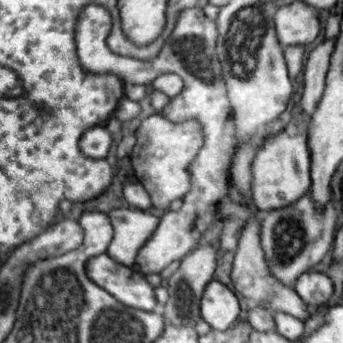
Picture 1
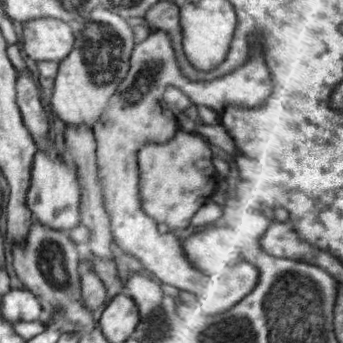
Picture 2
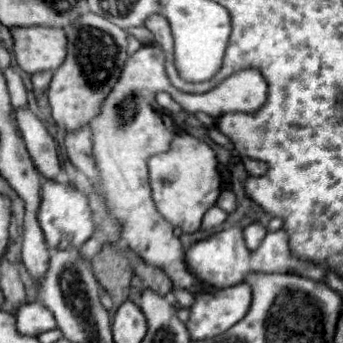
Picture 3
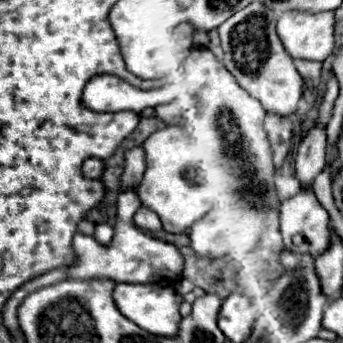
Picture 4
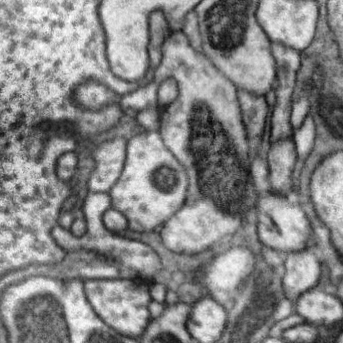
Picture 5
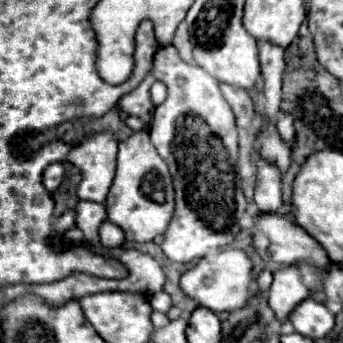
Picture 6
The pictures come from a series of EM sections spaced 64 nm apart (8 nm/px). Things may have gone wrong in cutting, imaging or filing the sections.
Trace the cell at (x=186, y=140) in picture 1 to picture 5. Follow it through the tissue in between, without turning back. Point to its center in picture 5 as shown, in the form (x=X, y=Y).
(x=148, y=190)

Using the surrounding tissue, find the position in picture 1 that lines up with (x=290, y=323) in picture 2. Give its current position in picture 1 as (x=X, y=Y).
(x=56, y=318)

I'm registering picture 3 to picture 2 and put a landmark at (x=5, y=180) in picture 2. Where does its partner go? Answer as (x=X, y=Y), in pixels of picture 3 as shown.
(x=15, y=204)

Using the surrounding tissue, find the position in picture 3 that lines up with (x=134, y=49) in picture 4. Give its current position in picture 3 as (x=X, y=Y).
(x=210, y=54)

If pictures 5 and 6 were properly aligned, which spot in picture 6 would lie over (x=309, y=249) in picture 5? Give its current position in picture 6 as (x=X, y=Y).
(x=297, y=254)

